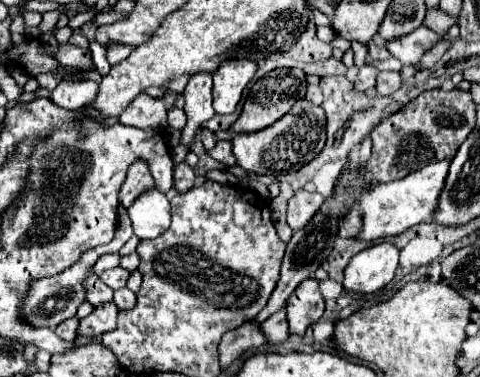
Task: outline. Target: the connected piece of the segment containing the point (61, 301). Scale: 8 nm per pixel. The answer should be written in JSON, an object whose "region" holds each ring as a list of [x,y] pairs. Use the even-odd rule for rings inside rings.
{"region":[[[120,207],[120,217],[118,217],[118,229],[114,239],[108,245],[100,245],[96,249],[86,251],[86,255],[82,255],[82,259],[74,265],[68,267],[66,271],[54,275],[54,277],[46,277],[46,279],[36,279],[30,283],[30,289],[26,291],[26,299],[20,305],[20,317],[30,323],[32,327],[48,327],[48,329],[56,329],[56,325],[68,317],[76,315],[76,309],[80,307],[80,303],[86,301],[84,297],[84,287],[82,281],[86,279],[88,273],[92,273],[92,267],[96,263],[96,259],[104,253],[118,253],[118,249],[132,237],[132,225],[128,219],[128,213],[124,207]]]}

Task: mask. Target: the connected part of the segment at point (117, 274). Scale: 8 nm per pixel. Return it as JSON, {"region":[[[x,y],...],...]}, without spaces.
{"region":[[[122,267],[108,269],[108,271],[104,271],[104,273],[100,275],[100,279],[102,279],[108,287],[112,287],[112,289],[122,289],[122,287],[126,287],[128,277],[130,277],[130,271],[126,271],[126,269],[122,269]]]}

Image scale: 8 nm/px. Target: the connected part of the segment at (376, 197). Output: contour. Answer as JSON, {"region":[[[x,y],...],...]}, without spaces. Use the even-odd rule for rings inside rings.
{"region":[[[450,159],[436,161],[418,171],[412,171],[404,179],[390,181],[390,183],[378,183],[370,191],[366,191],[366,195],[362,195],[362,199],[358,199],[358,205],[362,209],[362,219],[364,219],[358,239],[374,241],[380,237],[398,235],[398,233],[430,219],[430,215],[438,207],[438,197],[440,197],[440,191],[444,189],[448,167],[450,167]]]}

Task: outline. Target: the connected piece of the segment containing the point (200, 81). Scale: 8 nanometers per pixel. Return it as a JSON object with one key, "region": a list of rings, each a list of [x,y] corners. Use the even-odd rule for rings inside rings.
{"region":[[[196,73],[190,77],[184,89],[184,111],[188,115],[188,125],[182,129],[180,143],[190,145],[196,129],[214,115],[212,109],[212,73]]]}

